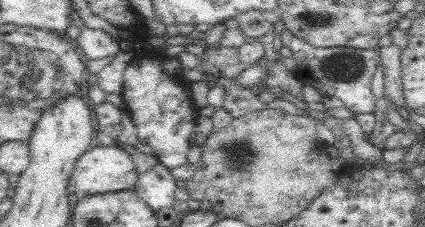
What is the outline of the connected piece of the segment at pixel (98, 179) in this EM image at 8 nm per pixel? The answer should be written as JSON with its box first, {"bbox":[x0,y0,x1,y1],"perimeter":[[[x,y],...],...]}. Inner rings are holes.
{"bbox":[67,145,137,197],"perimeter":[[[124,145],[94,146],[87,150],[75,163],[69,177],[67,189],[79,197],[131,190],[137,181],[135,164],[131,160],[131,150]]]}

